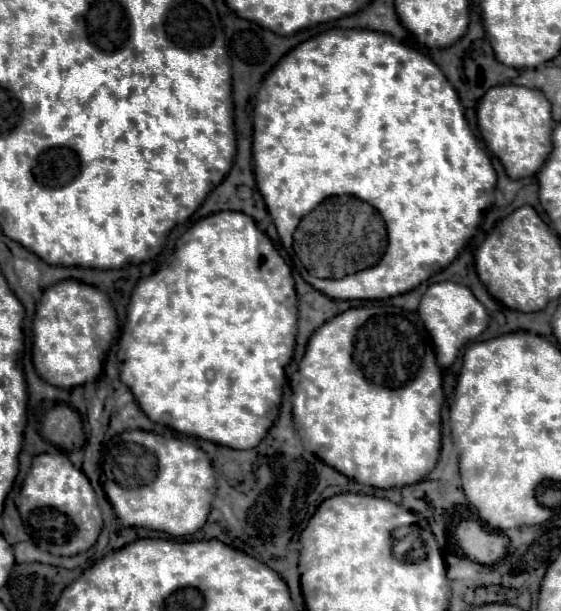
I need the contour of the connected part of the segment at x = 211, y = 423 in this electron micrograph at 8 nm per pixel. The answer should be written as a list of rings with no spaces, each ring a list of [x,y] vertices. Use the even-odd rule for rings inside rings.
[[[219,211],[219,213],[213,213],[213,215],[209,215],[209,217],[201,219],[201,221],[197,221],[195,227],[187,229],[187,231],[181,235],[181,239],[177,241],[177,247],[175,247],[175,261],[173,261],[171,269],[173,269],[173,271],[177,269],[177,271],[175,271],[175,281],[173,281],[173,271],[155,273],[155,275],[151,275],[151,277],[147,277],[147,279],[141,279],[139,285],[137,285],[137,289],[135,289],[135,293],[133,293],[133,297],[131,297],[131,305],[128,306],[126,321],[122,327],[119,339],[119,350],[117,354],[119,355],[117,357],[119,357],[120,361],[119,379],[133,391],[133,395],[135,395],[139,407],[143,409],[143,413],[145,413],[151,421],[155,421],[155,423],[167,425],[167,427],[171,427],[171,429],[183,433],[183,435],[195,435],[195,437],[201,437],[201,439],[207,439],[207,441],[213,441],[213,443],[219,443],[219,445],[225,445],[225,447],[231,447],[231,449],[251,449],[251,447],[257,447],[259,441],[267,435],[267,431],[269,431],[269,427],[273,425],[273,421],[279,419],[279,416],[277,418],[277,415],[281,415],[285,409],[289,409],[289,415],[291,415],[292,419],[292,405],[290,400],[286,398],[281,404],[283,383],[286,383],[287,381],[285,366],[291,361],[293,347],[295,347],[295,335],[297,335],[297,295],[295,295],[295,283],[293,283],[293,277],[291,277],[291,269],[289,269],[289,265],[281,259],[281,255],[275,251],[275,247],[273,243],[271,243],[270,238],[257,227],[257,223],[253,221],[249,215],[245,215],[245,213],[241,213],[241,211]]]

